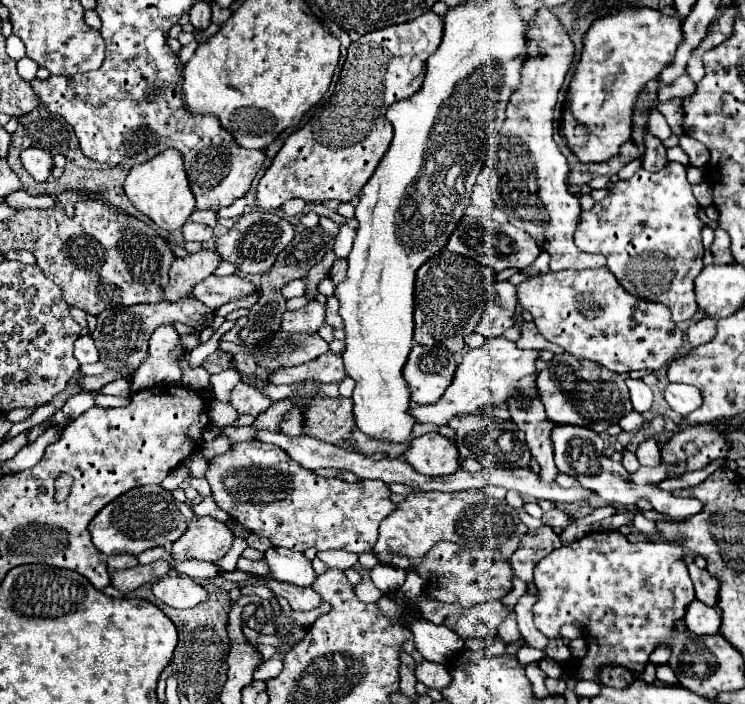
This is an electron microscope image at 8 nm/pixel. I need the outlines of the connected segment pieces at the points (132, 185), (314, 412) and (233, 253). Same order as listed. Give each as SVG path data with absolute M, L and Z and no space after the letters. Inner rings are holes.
M164 150L164 152L156 154L152 160L148 160L146 164L134 166L126 176L124 192L136 210L140 210L154 224L158 224L160 228L164 228L168 232L180 230L196 208L192 190L188 186L184 160L178 154L178 150Z
M322 394L304 396L304 434L310 438L318 438L322 442L346 442L352 438L352 430L356 428L352 414L352 398L328 398Z
M258 210L242 214L236 226L216 240L216 252L220 254L222 260L232 262L244 274L262 274L270 270L270 266L274 264L272 260L286 248L286 244L292 238L294 238L294 226L288 220L278 218L272 212Z

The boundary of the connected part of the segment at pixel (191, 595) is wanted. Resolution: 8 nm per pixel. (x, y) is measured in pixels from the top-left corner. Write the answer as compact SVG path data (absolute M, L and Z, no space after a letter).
M164 576L152 584L152 592L158 600L172 608L194 608L198 602L206 600L206 590L186 576Z

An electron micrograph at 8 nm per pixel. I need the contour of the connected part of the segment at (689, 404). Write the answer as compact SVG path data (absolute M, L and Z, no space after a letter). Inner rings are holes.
M666 384L664 398L666 398L668 406L676 414L682 414L682 416L686 416L702 406L702 394L698 394L698 390L694 390L694 386L686 386L686 384Z

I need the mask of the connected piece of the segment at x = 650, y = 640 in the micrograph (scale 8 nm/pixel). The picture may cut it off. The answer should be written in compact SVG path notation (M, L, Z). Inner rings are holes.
M596 530L584 538L550 552L534 568L534 584L538 588L538 602L534 604L534 624L546 638L558 638L560 626L576 624L584 628L588 644L586 658L578 662L574 674L580 680L598 682L598 666L620 664L632 672L642 672L648 664L648 656L658 646L668 646L672 656L686 644L690 632L676 632L676 622L684 620L686 606L696 598L694 584L684 564L684 548L670 542L630 542L616 530Z

